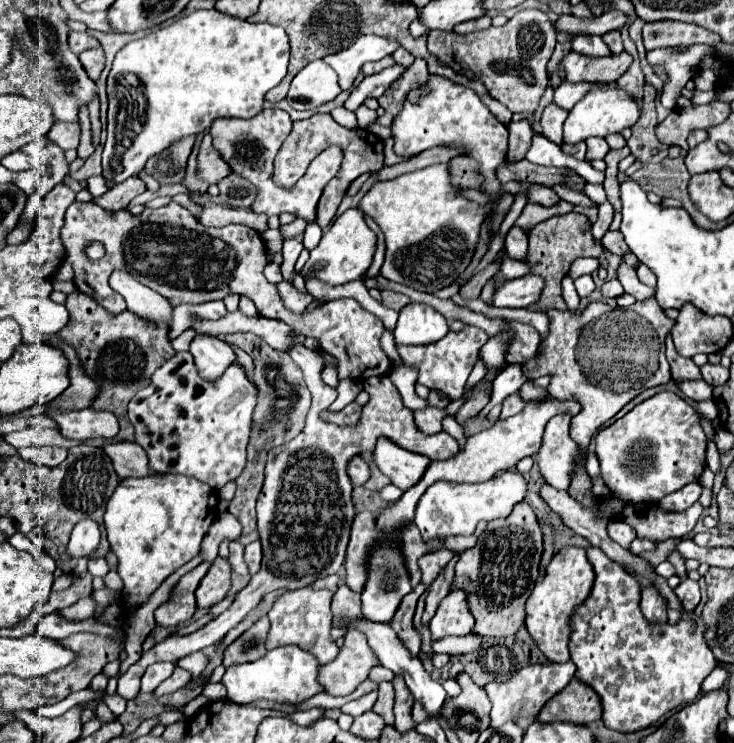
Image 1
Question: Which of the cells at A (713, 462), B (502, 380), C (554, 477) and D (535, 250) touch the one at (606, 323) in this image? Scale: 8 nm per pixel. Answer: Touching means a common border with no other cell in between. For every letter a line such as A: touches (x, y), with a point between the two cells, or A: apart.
A: apart
B: touches (523, 372)
C: touches (572, 438)
D: touches (556, 309)

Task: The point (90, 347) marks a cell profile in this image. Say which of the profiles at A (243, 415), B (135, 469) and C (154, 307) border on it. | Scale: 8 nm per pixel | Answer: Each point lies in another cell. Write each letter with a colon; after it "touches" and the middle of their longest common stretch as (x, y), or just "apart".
A: touches (141, 389)
B: touches (122, 440)
C: touches (146, 319)

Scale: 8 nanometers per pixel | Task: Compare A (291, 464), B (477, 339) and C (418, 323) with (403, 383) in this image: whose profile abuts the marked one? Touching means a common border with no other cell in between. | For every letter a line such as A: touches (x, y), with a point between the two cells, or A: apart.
A: touches (400, 394)
B: touches (411, 368)
C: apart

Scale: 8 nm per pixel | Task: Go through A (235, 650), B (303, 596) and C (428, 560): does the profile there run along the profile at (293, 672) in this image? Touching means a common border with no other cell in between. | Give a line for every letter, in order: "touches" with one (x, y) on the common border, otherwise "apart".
A: touches (246, 662)
B: touches (298, 647)
C: apart

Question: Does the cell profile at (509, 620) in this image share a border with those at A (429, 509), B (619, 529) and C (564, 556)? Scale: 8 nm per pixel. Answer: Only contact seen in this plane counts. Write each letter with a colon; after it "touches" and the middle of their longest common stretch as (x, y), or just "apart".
A: touches (506, 515)
B: apart
C: touches (525, 602)

